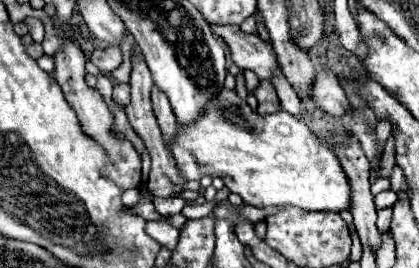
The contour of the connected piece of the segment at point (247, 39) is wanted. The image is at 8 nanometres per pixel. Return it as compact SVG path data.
M211 28L229 44L231 58L239 68L253 70L261 80L273 78L275 70L279 70L279 62L271 44L263 42L257 34L245 34L239 28Z

